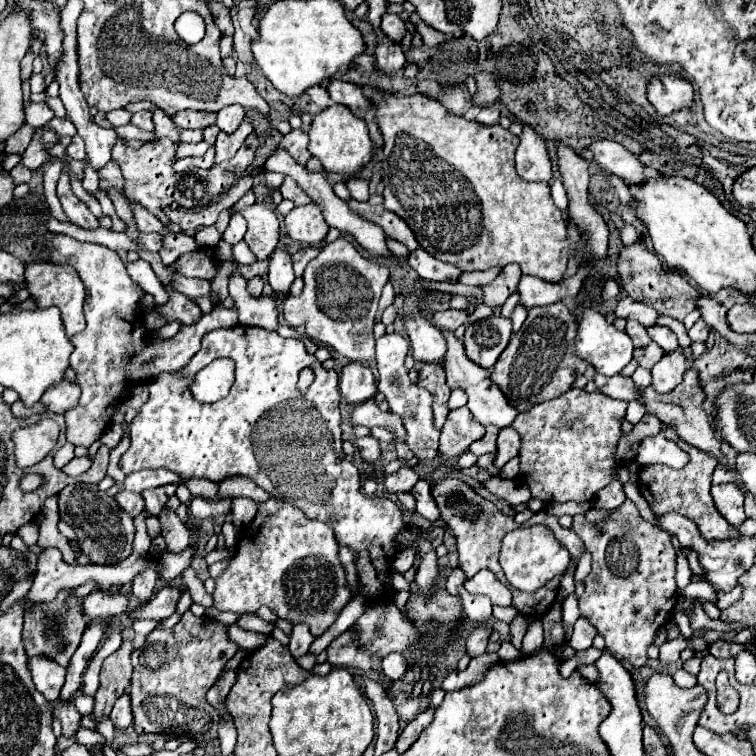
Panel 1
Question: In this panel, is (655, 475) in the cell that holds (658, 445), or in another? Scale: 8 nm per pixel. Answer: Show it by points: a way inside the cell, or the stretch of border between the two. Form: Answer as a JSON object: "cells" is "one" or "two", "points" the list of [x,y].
{"cells":"two","points":[[640,466],[666,465],[671,469],[679,470],[688,465],[690,457],[676,442],[668,440],[662,431]]}

